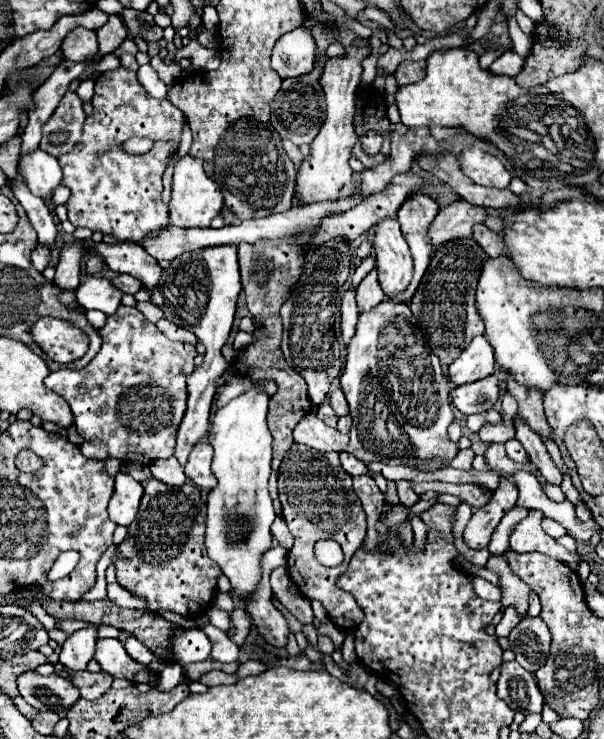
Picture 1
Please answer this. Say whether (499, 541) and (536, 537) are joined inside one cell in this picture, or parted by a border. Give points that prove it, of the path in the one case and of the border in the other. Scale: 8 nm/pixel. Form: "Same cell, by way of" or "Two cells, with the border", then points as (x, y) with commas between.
Two cells, with the border (509, 549), (511, 533), (514, 531), (517, 523), (520, 523), (523, 517), (528, 515), (529, 509)

